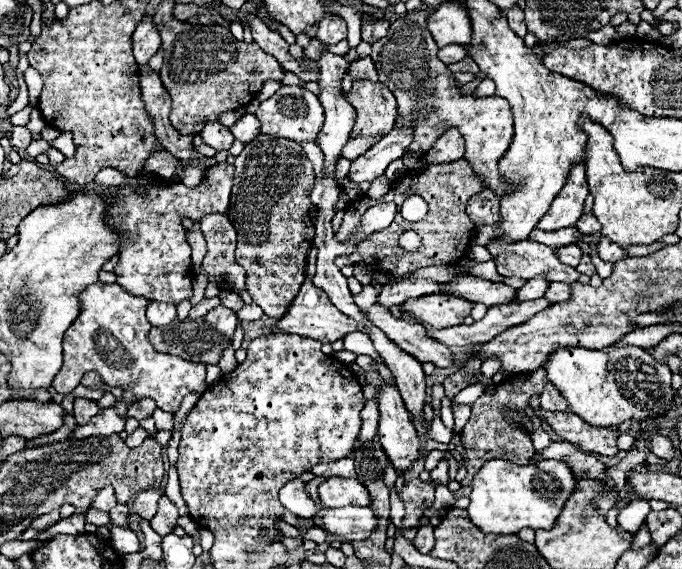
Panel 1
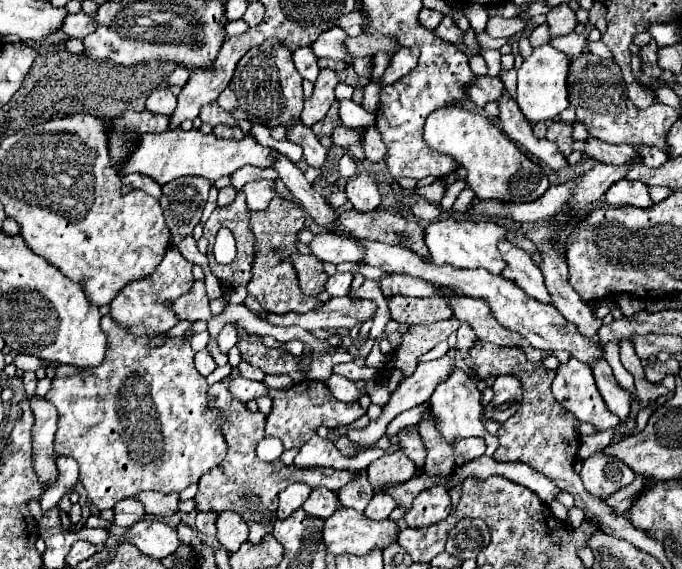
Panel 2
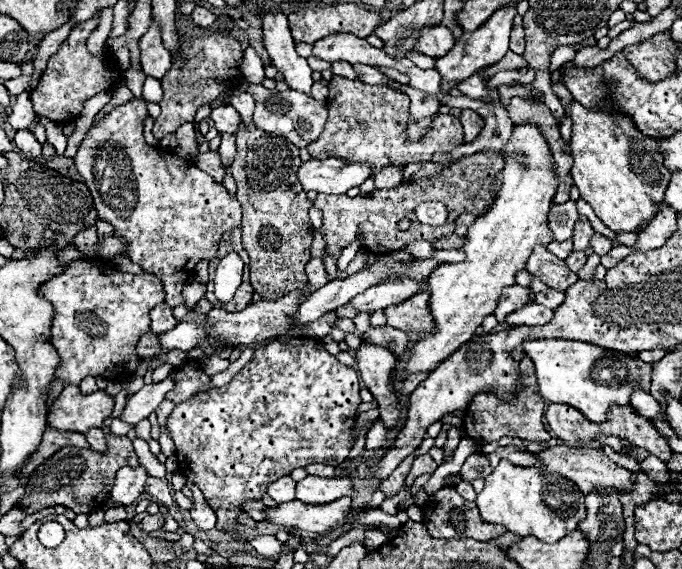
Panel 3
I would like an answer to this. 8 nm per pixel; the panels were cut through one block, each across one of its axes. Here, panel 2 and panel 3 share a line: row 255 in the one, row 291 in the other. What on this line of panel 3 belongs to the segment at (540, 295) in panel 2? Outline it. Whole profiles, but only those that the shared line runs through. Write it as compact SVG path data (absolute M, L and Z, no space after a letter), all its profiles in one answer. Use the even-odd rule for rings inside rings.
M518 284L504 288L502 294L500 294L500 300L498 300L498 306L494 310L496 320L498 322L504 322L504 318L508 314L512 314L514 310L522 308L528 302L528 294L530 294L530 290L524 288L524 286L518 286Z

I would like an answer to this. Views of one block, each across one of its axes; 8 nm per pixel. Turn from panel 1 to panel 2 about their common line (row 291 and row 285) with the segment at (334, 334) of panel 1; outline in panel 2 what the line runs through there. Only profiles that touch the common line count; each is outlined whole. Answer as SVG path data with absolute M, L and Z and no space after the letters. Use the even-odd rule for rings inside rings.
M298 254L294 258L294 268L300 280L300 290L308 296L316 296L322 292L324 282L326 282L326 274L322 270L322 264L314 258L314 256L302 256Z

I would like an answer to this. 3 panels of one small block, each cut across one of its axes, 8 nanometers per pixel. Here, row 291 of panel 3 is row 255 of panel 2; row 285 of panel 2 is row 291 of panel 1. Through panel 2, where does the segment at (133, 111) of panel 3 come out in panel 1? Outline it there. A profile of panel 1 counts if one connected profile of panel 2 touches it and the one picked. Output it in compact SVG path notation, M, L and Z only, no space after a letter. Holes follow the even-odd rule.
M223 162L211 166L206 180L196 188L188 188L180 182L148 182L146 192L138 192L136 186L118 186L114 188L116 192L108 192L108 212L102 220L112 230L120 232L122 238L118 252L120 260L114 268L116 282L136 296L148 296L148 300L180 304L182 300L192 298L192 248L186 242L182 216L200 222L206 214L228 212L233 186L234 166Z

